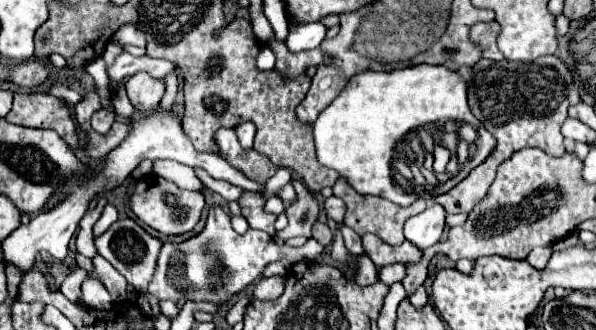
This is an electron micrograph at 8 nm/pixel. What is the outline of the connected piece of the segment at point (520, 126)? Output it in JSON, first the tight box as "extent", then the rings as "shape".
{"extent":[434,56,580,214],"shape":[[[542,56],[536,58],[532,64],[508,60],[478,60],[472,68],[472,76],[468,82],[468,104],[472,114],[484,124],[484,128],[494,134],[498,146],[484,164],[472,170],[450,192],[436,196],[434,202],[440,204],[446,212],[468,214],[474,204],[484,198],[496,178],[496,168],[504,160],[508,160],[512,152],[518,152],[522,148],[540,148],[552,156],[562,156],[566,150],[560,126],[566,120],[566,110],[578,102],[580,96],[574,86],[574,80],[566,64],[558,56]]]}

